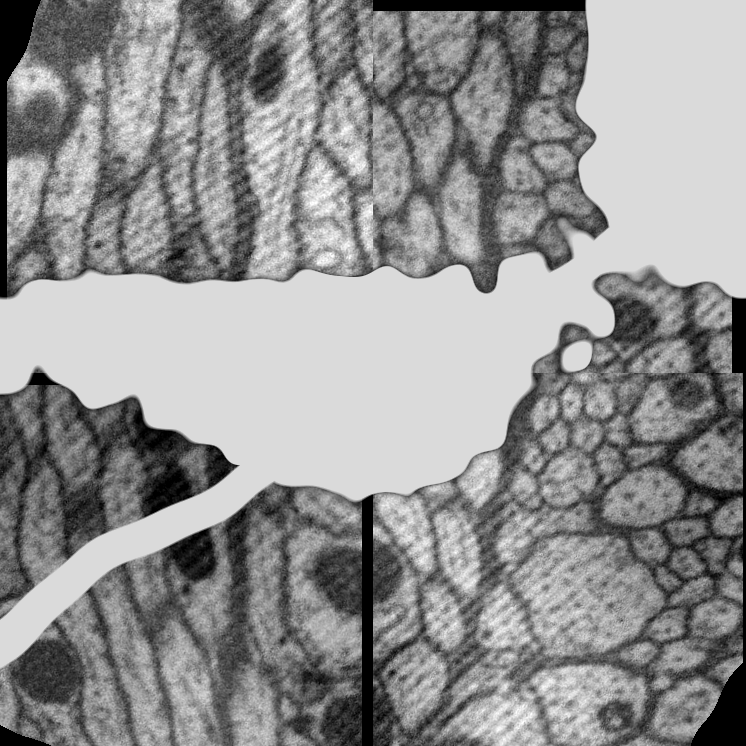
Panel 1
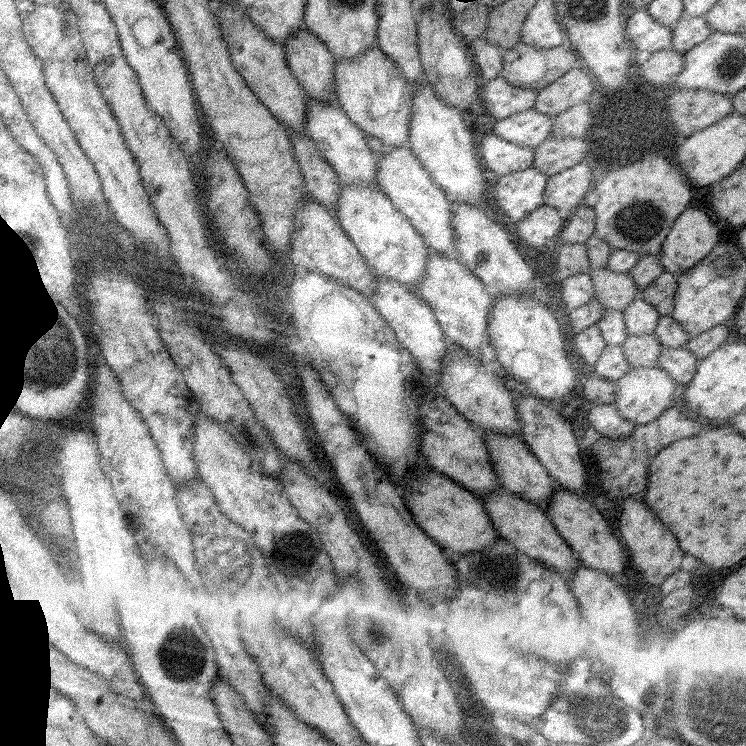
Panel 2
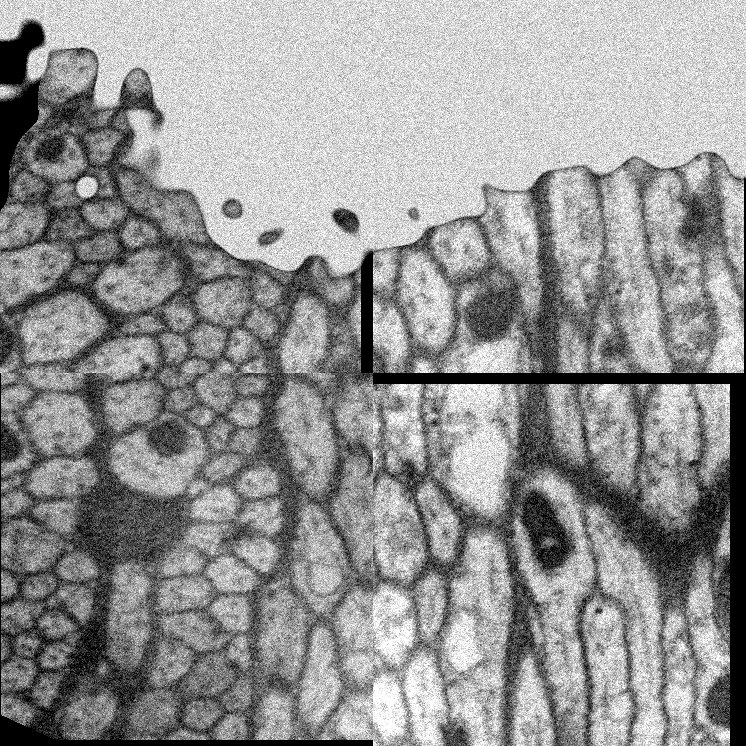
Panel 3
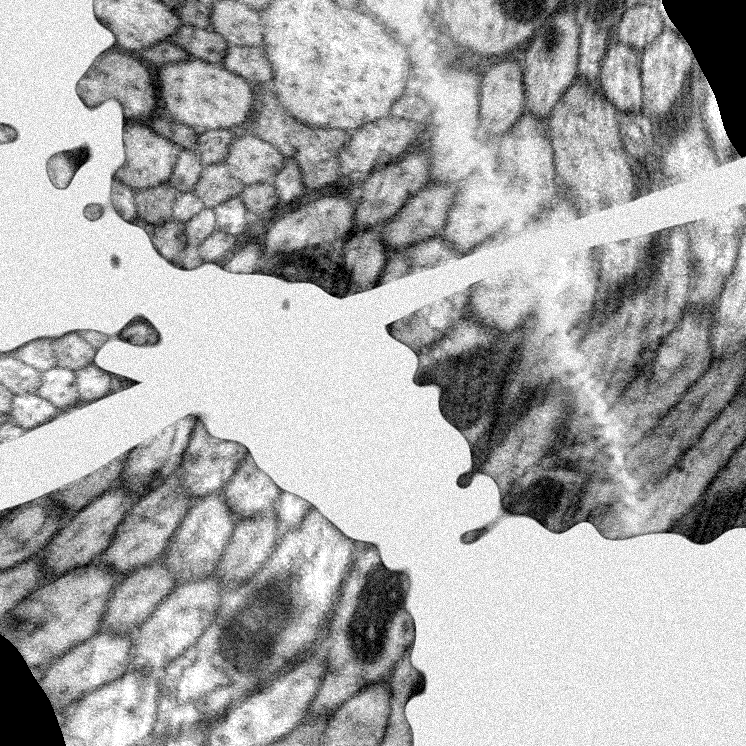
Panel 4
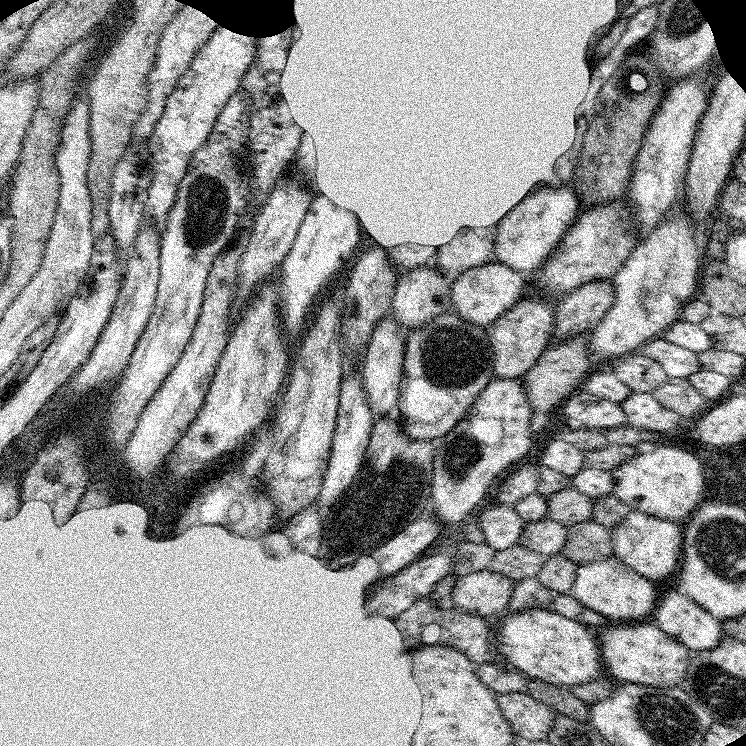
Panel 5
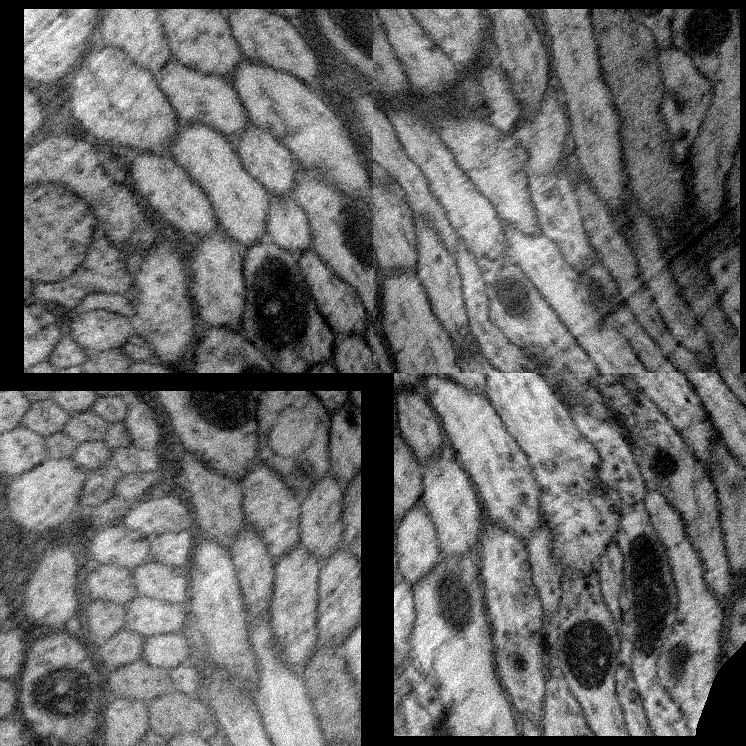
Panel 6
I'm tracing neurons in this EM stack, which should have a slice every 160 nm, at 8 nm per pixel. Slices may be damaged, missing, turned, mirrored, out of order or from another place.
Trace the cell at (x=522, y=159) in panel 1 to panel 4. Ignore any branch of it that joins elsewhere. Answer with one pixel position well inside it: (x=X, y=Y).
(x=94, y=381)

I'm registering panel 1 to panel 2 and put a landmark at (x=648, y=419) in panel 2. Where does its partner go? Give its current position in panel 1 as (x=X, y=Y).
(x=569, y=504)

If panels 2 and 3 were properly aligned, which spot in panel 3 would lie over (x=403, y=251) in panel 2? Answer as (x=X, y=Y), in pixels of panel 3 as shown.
(x=384, y=536)

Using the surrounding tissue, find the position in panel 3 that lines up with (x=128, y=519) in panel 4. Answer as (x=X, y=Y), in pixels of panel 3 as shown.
(x=343, y=603)

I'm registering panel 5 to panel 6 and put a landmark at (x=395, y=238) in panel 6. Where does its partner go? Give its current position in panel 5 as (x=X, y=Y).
(x=218, y=442)

